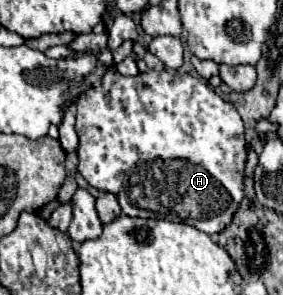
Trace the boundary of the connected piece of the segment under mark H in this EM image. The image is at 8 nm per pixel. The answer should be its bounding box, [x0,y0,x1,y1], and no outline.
[76,67,248,235]

